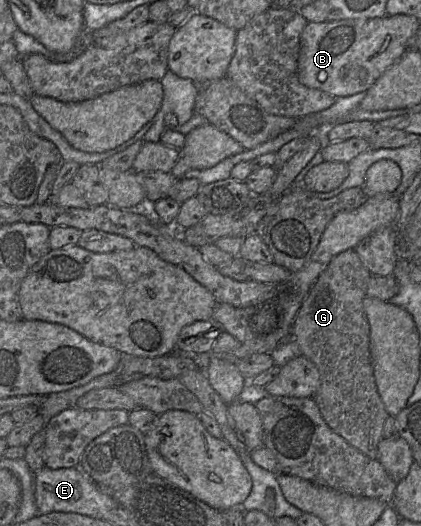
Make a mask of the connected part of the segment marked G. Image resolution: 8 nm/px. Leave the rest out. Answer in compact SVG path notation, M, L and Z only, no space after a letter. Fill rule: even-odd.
M356 249L340 253L318 277L305 298L292 326L291 337L299 344L301 354L312 361L320 373L320 386L314 400L327 425L351 446L377 460L378 446L384 438L387 413L379 396L370 353L370 326L363 308L370 272L361 262Z

